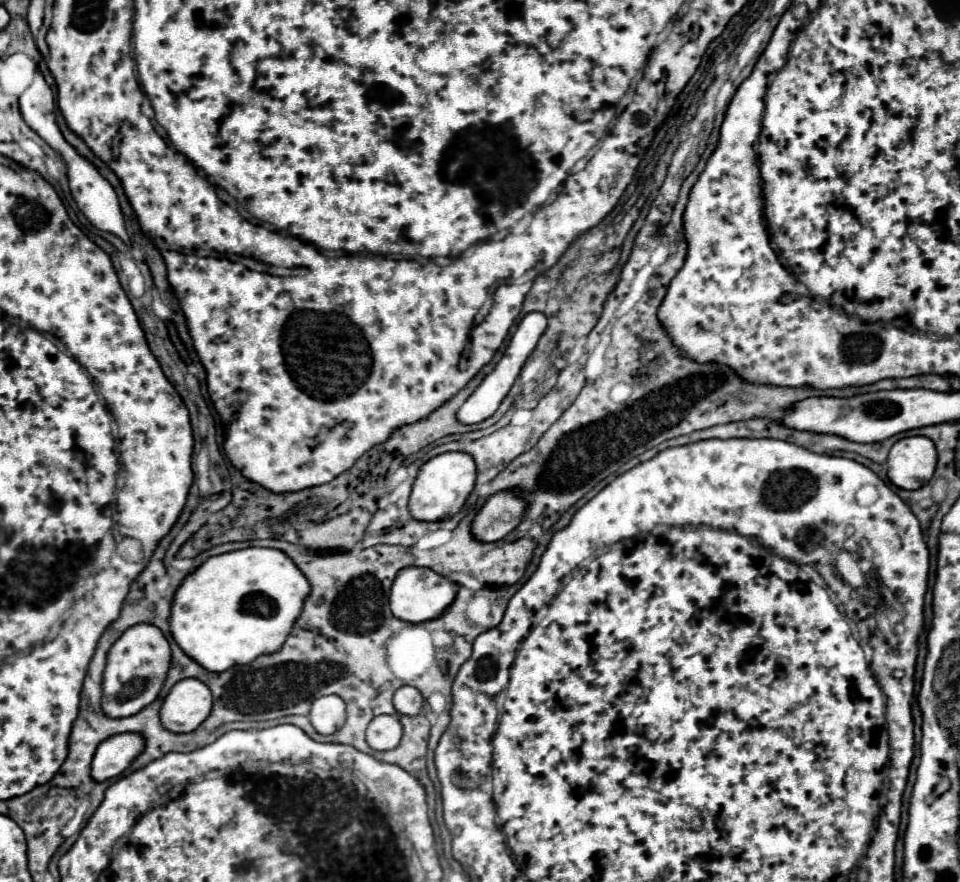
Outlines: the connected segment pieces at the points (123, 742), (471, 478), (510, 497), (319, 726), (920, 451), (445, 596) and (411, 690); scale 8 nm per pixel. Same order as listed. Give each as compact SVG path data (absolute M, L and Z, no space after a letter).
M122 733L112 735L110 739L104 739L98 745L98 751L94 753L90 775L94 781L106 781L116 775L120 775L132 759L144 751L144 739L138 733Z
M456 451L432 457L420 467L414 479L408 501L410 515L418 521L442 521L448 515L456 515L462 509L464 501L468 499L470 491L474 489L474 481L476 481L476 465L470 455Z
M516 491L492 495L472 519L474 539L484 543L504 539L520 523L524 511L526 503L516 495Z
M324 695L312 703L310 723L322 735L332 735L346 721L346 705L338 695Z
M904 437L890 449L888 479L900 489L920 489L932 479L936 461L938 453L928 437Z
M406 567L398 573L392 593L390 593L390 609L392 613L408 623L424 623L438 619L454 601L458 593L458 585L450 579L444 579L442 575L434 573L432 569L426 567Z
M404 685L394 693L394 707L400 715L418 715L422 711L424 699L416 687Z

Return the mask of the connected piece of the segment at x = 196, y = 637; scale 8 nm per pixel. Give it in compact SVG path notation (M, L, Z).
M246 547L214 555L190 575L186 575L180 583L170 609L170 633L190 659L208 671L222 673L234 665L250 663L260 655L276 653L292 631L292 625L298 619L308 593L310 585L302 571L298 571L292 559L278 549Z

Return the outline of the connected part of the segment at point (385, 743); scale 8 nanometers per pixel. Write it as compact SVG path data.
M378 715L366 729L366 741L376 751L394 749L402 739L402 725L396 715Z

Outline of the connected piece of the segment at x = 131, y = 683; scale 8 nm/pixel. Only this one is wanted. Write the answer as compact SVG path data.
M140 623L124 631L124 635L110 647L102 677L102 711L112 717L130 717L150 705L166 681L170 667L170 645L162 631L150 623Z

